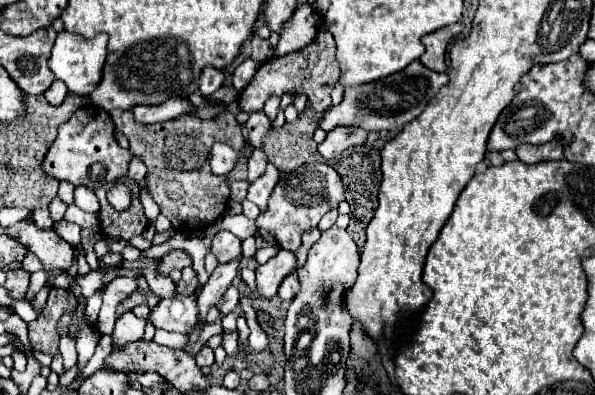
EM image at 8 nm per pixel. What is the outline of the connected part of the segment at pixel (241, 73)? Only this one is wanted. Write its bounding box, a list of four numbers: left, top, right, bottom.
[232,59,258,91]

